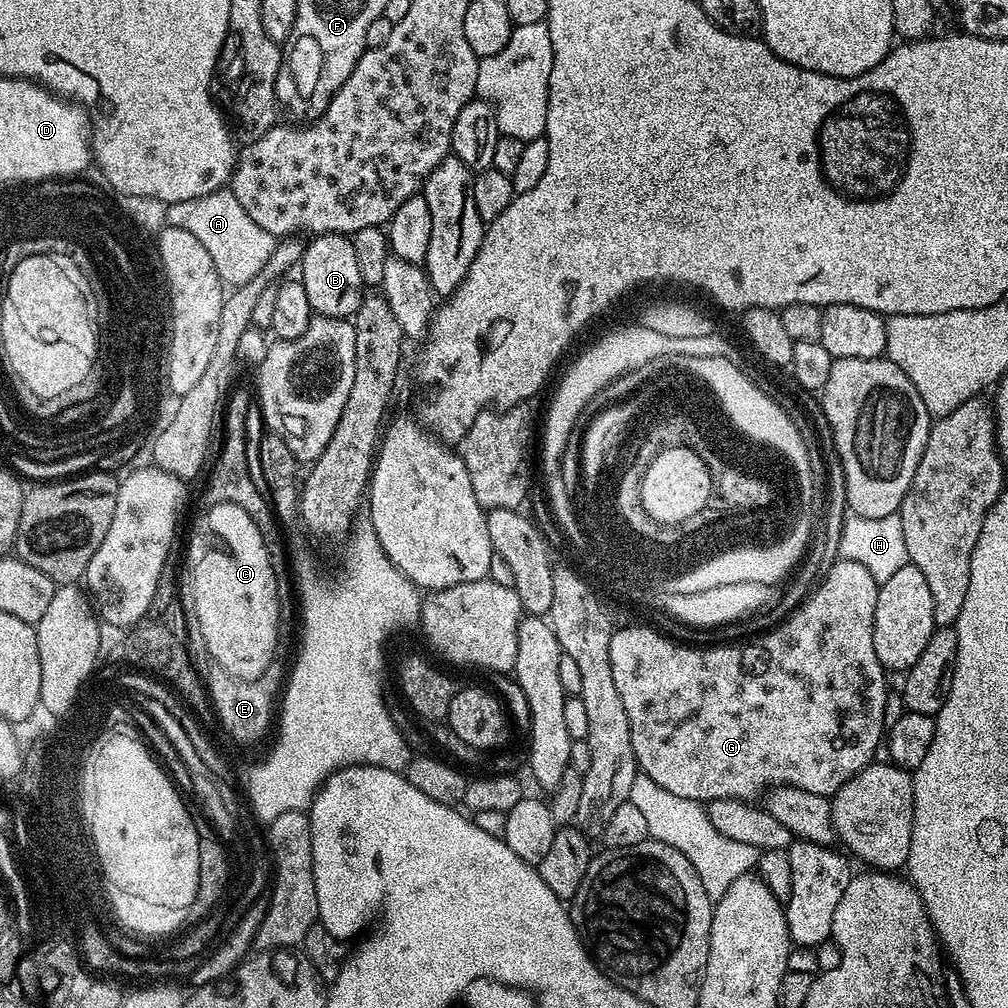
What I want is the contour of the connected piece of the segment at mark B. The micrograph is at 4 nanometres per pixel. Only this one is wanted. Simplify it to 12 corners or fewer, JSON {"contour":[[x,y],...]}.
{"contour":[[320,234],[298,279],[313,313],[354,317],[366,289],[351,239]]}

